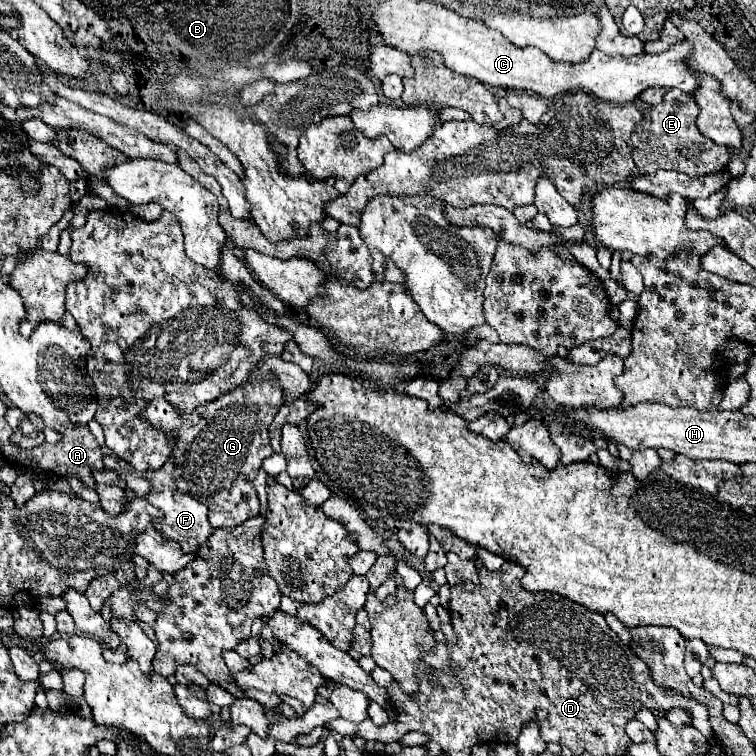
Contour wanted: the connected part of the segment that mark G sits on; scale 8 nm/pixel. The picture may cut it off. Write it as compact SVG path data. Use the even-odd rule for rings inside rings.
M275 378L273 382L249 380L213 402L197 406L189 414L183 410L179 412L177 406L167 404L165 400L153 400L139 416L153 428L161 428L163 434L173 438L173 456L159 470L143 474L143 478L151 482L151 492L159 492L165 486L189 492L195 500L201 500L207 504L207 508L211 508L213 528L235 528L237 524L257 516L259 500L253 480L263 458L273 454L269 444L269 426L281 404L283 390ZM217 412L221 412L225 418L221 424ZM175 466L185 466L187 470Z

